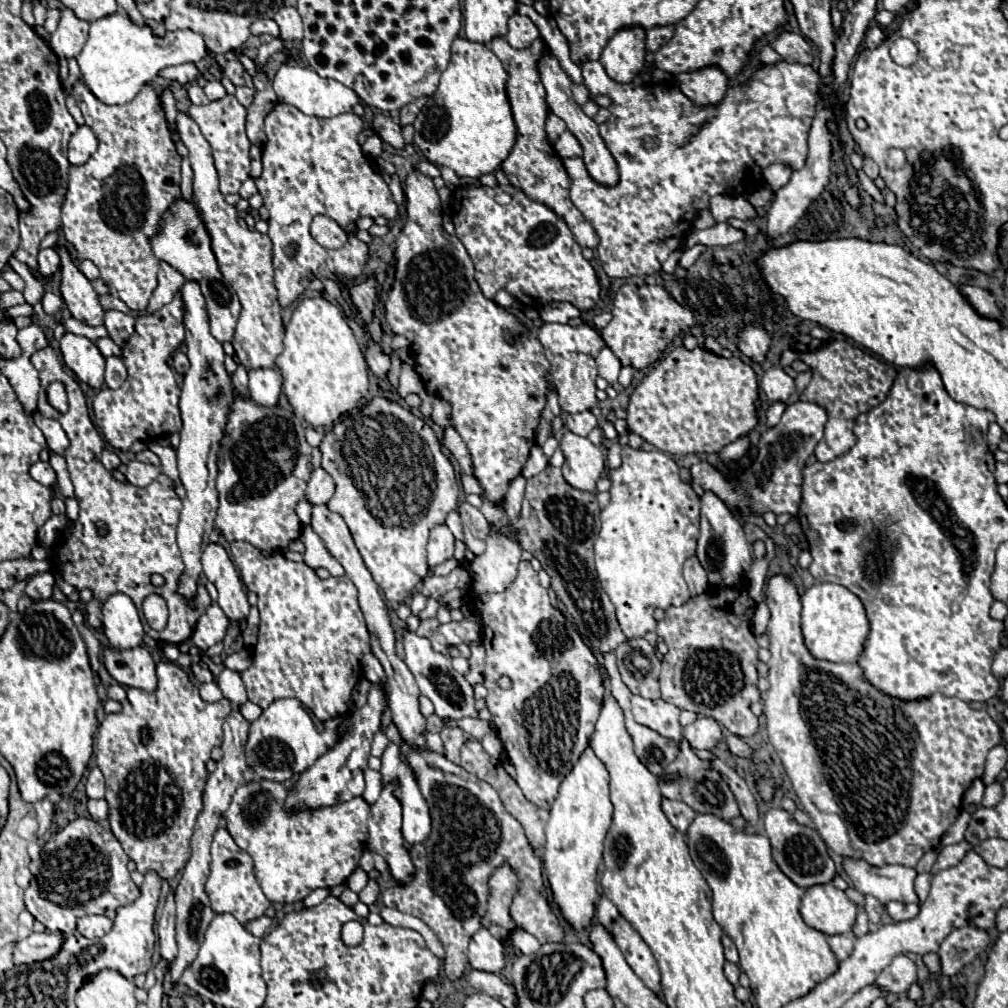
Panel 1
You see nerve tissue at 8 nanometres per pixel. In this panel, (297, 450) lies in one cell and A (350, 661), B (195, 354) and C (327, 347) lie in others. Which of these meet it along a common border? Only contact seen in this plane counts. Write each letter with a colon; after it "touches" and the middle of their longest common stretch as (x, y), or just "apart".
A: touches (245, 541)
B: touches (217, 458)
C: touches (294, 413)

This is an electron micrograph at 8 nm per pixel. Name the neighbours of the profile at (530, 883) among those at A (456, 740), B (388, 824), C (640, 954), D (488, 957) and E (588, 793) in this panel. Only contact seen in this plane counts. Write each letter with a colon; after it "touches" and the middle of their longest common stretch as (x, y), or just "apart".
A: touches (449, 760)
B: touches (413, 870)
C: apart
D: touches (468, 945)
E: touches (542, 864)

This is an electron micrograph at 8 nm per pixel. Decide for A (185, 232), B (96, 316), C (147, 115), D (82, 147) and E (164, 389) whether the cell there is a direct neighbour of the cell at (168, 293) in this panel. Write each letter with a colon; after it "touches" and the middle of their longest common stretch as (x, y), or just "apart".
A: touches (175, 269)
B: apart
C: touches (154, 289)
D: apart
E: touches (162, 307)

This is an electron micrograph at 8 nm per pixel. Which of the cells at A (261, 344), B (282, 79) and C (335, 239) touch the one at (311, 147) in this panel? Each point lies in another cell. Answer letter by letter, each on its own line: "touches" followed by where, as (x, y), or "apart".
A: touches (273, 271)
B: touches (312, 115)
C: touches (337, 225)

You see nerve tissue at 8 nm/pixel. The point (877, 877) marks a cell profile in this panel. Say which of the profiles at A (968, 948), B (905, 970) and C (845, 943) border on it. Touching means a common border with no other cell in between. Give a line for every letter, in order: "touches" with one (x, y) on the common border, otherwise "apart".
A: apart
B: apart
C: apart

